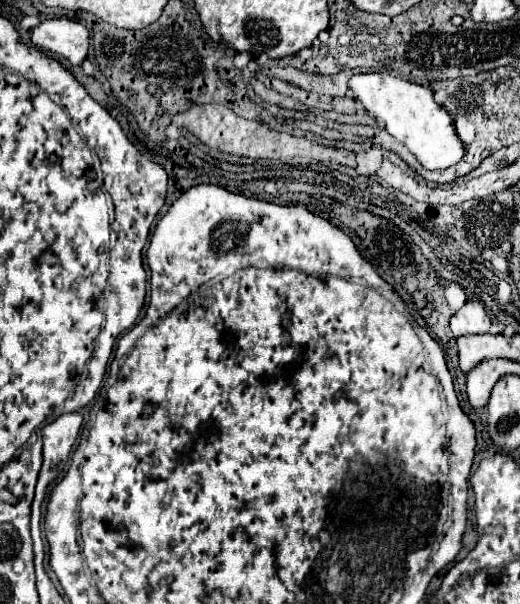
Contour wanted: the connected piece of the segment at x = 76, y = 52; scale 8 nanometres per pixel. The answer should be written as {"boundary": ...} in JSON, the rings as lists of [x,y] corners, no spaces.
{"boundary":[[[67,17],[47,19],[31,31],[31,43],[69,61],[69,65],[81,65],[89,51],[89,31]]]}

